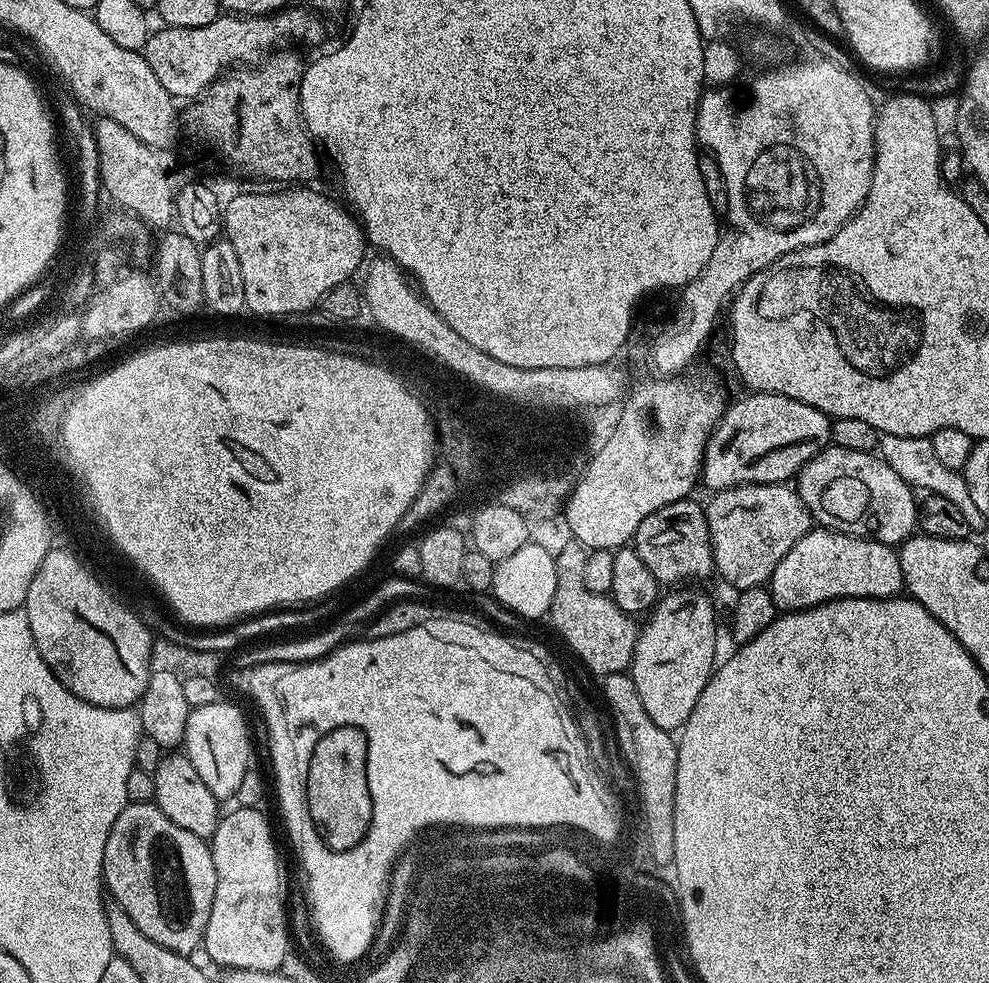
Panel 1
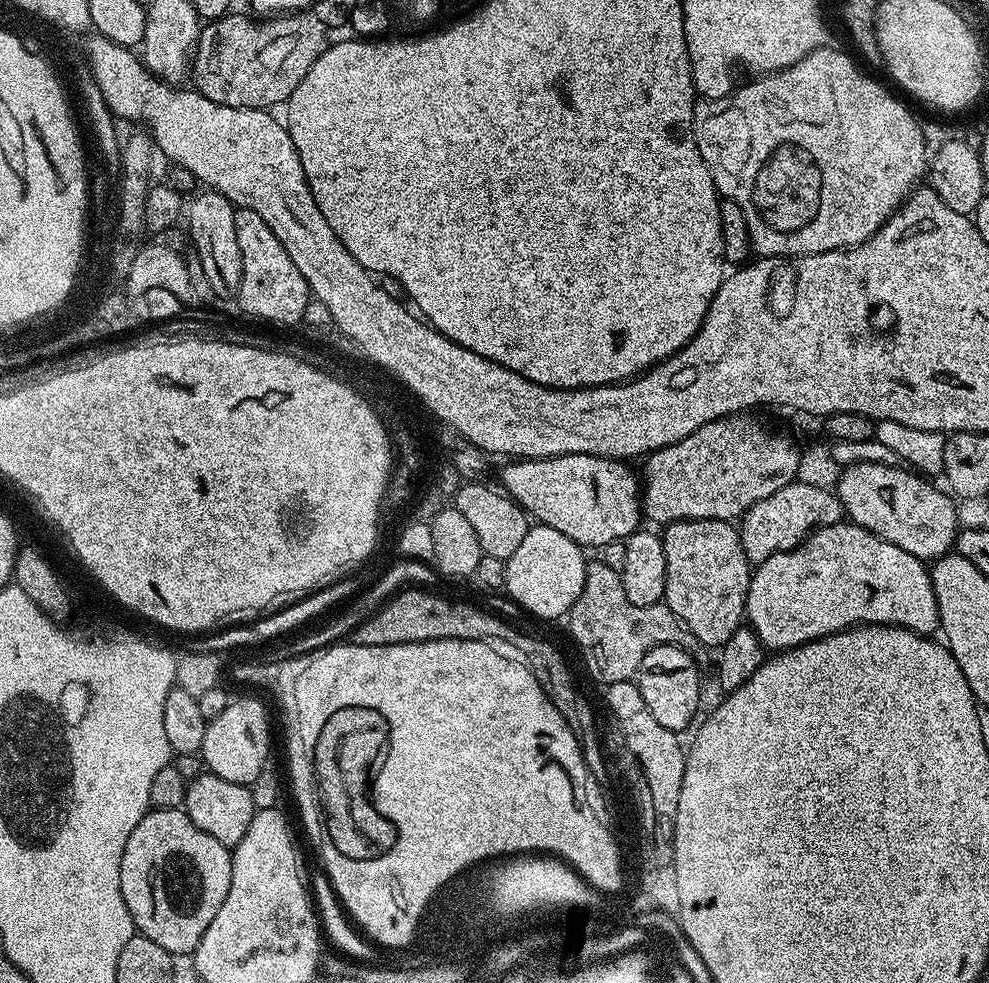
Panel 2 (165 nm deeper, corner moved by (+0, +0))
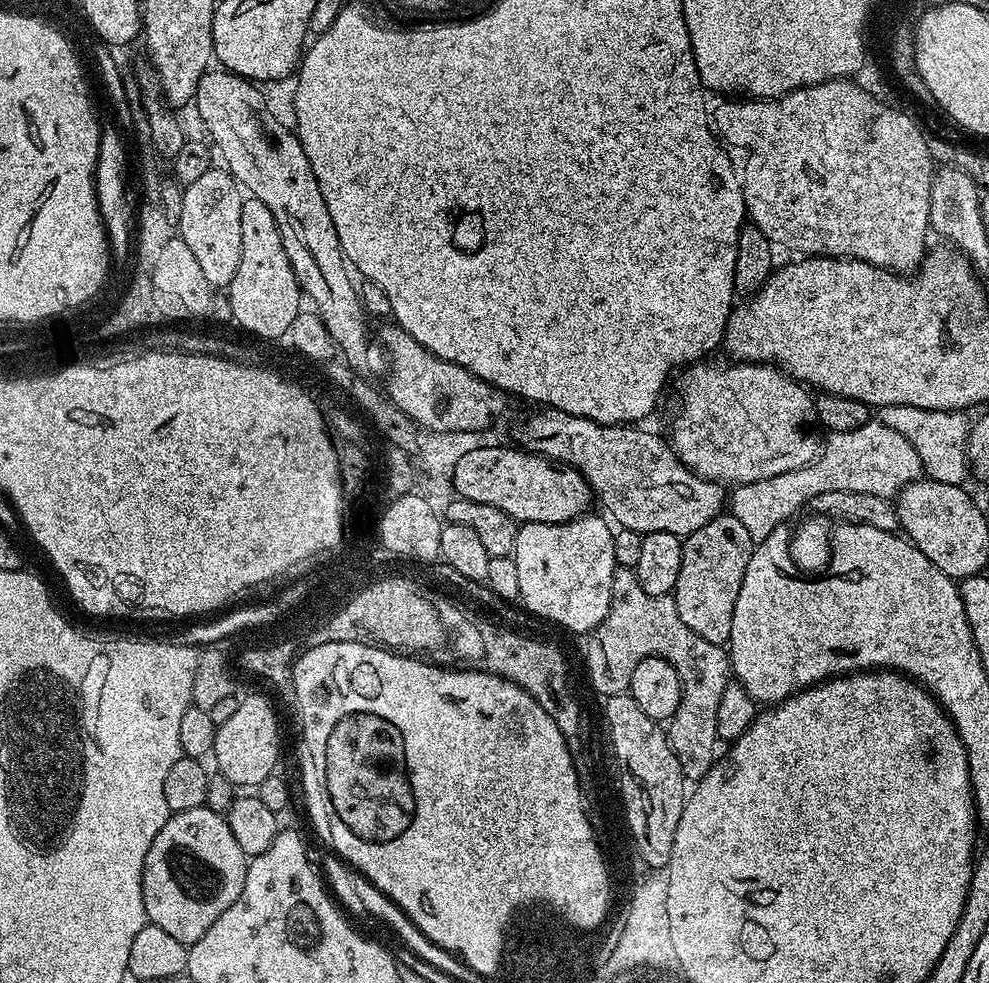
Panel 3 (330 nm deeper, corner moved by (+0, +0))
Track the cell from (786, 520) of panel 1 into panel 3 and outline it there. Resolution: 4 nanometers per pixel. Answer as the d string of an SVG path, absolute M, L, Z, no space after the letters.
M834 490L830 494L818 494L818 498L812 500L810 508L811 511L816 511L820 516L808 516L796 529L793 527L788 541L792 561L801 570L809 574L819 574L827 569L830 555L830 527L828 528L828 520L874 526L874 530L886 530L887 532L896 532L900 528L900 520L896 516L896 507L887 496Z

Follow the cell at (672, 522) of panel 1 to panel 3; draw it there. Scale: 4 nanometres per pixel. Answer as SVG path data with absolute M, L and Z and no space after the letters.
M730 514L715 516L702 530L694 530L682 540L682 570L678 570L676 605L682 622L706 638L706 642L727 645L730 626L734 623L734 602L738 602L738 590L742 590L742 578L746 578L746 566L752 557L754 542Z

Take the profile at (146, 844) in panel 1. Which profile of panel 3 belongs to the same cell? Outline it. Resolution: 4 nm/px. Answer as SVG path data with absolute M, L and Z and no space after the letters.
M208 807L171 813L166 826L158 830L158 838L150 842L142 870L142 902L148 915L147 923L158 926L158 930L166 930L166 934L178 938L185 946L198 942L198 938L238 902L238 894L242 894L242 886L246 886L248 862L249 857L245 856L242 846L238 846L234 830L230 830L221 813Z

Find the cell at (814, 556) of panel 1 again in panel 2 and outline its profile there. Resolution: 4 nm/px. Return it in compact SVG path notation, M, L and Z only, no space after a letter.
M851 522L819 527L797 548L776 552L755 565L748 591L746 620L768 650L801 648L806 642L858 624L893 624L920 636L935 633L940 626L932 574L925 561L914 558L914 554L906 554L906 550L898 550L898 546L890 542L879 540L870 534L870 530Z

